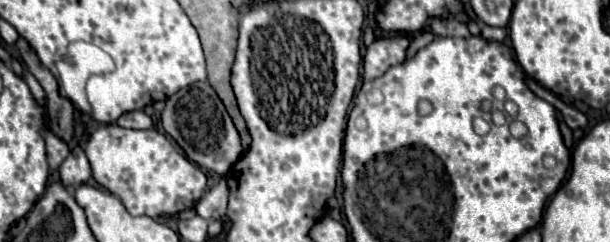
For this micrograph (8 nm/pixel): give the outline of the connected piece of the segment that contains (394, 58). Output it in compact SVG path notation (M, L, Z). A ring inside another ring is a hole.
M390 35L376 39L364 55L364 79L372 81L376 77L382 77L392 65L400 65L404 61L408 43L410 39L406 35Z

